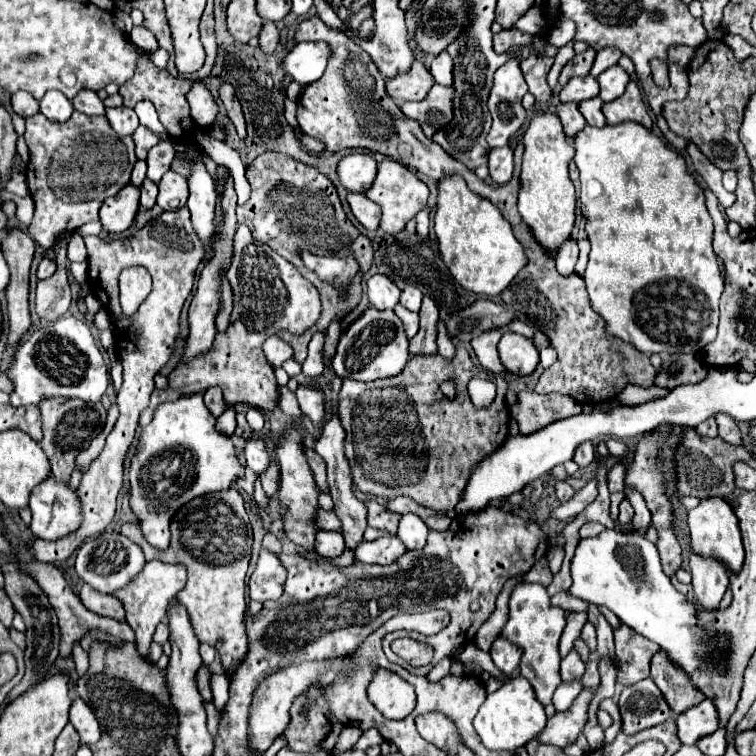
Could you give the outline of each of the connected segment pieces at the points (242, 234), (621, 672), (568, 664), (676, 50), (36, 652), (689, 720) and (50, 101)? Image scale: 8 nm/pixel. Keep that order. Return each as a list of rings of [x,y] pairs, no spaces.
[[[240,224],[234,234],[234,258],[226,270],[226,278],[234,292],[234,308],[228,330],[216,334],[208,354],[190,360],[186,366],[178,366],[168,376],[166,390],[152,392],[148,408],[140,414],[138,428],[146,428],[152,422],[152,414],[162,402],[204,392],[210,386],[222,388],[228,406],[248,404],[258,410],[272,410],[278,404],[278,382],[274,368],[264,358],[262,342],[278,330],[302,334],[306,328],[310,328],[322,312],[320,294],[316,286],[306,280],[290,262],[278,256],[270,246],[254,240],[248,226],[244,224]]]
[[[620,622],[614,630],[616,644],[616,684],[630,686],[644,680],[650,674],[650,658],[658,652],[658,646],[640,634],[634,634],[630,626]]]
[[[570,650],[562,658],[562,681],[569,682],[570,678],[582,677],[585,672],[585,663],[581,660],[576,650]]]
[[[676,44],[676,46],[668,48],[668,60],[678,66],[688,66],[688,62],[692,60],[692,54],[694,54],[694,48],[690,48],[690,46]]]
[[[4,562],[2,564],[2,572],[6,578],[6,586],[4,592],[8,594],[8,598],[12,600],[14,608],[18,614],[22,614],[24,622],[26,622],[26,650],[24,650],[24,662],[26,662],[26,674],[20,680],[20,684],[8,694],[8,700],[14,700],[16,696],[20,696],[22,692],[34,688],[34,684],[42,682],[44,678],[48,678],[56,658],[58,658],[58,644],[60,644],[60,628],[58,628],[58,618],[46,598],[46,594],[40,590],[40,586],[26,574],[22,574],[18,570],[18,566],[14,562]]]
[[[708,698],[702,700],[698,706],[682,712],[676,720],[678,724],[678,738],[682,744],[696,744],[702,736],[712,734],[720,728],[718,710],[714,710],[714,702]]]
[[[50,90],[42,100],[40,100],[40,112],[52,120],[52,122],[66,122],[74,108],[72,108],[72,102],[58,90]]]

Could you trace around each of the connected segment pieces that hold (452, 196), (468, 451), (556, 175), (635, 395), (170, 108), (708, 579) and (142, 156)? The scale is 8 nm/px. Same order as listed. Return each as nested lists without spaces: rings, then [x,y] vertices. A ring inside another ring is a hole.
[[[458,174],[438,180],[434,232],[442,262],[448,266],[454,280],[470,292],[498,296],[526,264],[522,246],[500,210],[490,200],[472,192]]]
[[[456,346],[456,354],[452,360],[442,358],[436,354],[416,354],[406,364],[404,372],[388,378],[388,380],[376,380],[376,382],[356,382],[350,378],[342,380],[340,390],[340,402],[338,402],[338,414],[342,420],[342,426],[346,430],[346,458],[350,460],[352,478],[354,484],[364,494],[374,494],[376,498],[390,500],[396,496],[410,496],[418,504],[438,510],[438,512],[450,512],[454,510],[462,488],[466,486],[466,478],[470,470],[488,454],[492,454],[504,440],[508,438],[508,420],[510,410],[506,404],[506,380],[504,376],[494,380],[494,376],[474,366],[468,350],[464,346]],[[472,378],[488,378],[496,384],[496,398],[486,408],[476,408],[466,392],[466,384]],[[446,380],[454,380],[456,396],[454,400],[446,398],[440,390],[440,384]]]
[[[536,112],[524,138],[524,162],[520,174],[520,194],[518,194],[518,212],[526,226],[530,228],[534,240],[554,258],[554,250],[572,236],[576,222],[576,196],[574,184],[568,178],[568,164],[574,156],[574,146],[566,140],[562,124],[556,114]]]
[[[628,384],[628,386],[618,394],[618,400],[620,400],[620,404],[636,406],[636,404],[650,402],[650,400],[654,400],[654,398],[662,398],[662,396],[666,396],[666,394],[668,394],[668,390],[658,388],[658,386],[642,388],[642,386],[636,386],[636,384]]]
[[[142,56],[140,62],[138,62],[138,68],[136,68],[136,74],[128,82],[124,82],[118,92],[120,92],[122,100],[124,100],[124,106],[128,106],[128,108],[134,108],[138,104],[138,100],[150,100],[156,106],[160,122],[164,124],[164,127],[172,137],[176,136],[174,140],[178,140],[184,135],[188,138],[188,133],[195,128],[194,122],[192,122],[190,114],[188,114],[190,112],[190,104],[188,104],[188,100],[184,96],[184,94],[188,94],[188,90],[190,90],[188,86],[190,84],[192,84],[192,80],[176,78],[168,70],[156,68],[152,62],[148,62],[146,56]]]
[[[690,554],[692,588],[698,606],[704,610],[718,610],[718,604],[728,588],[728,568],[712,558],[698,558]]]
[[[138,126],[136,134],[132,138],[134,138],[134,144],[136,144],[136,156],[138,156],[138,160],[146,160],[148,150],[160,142],[160,138],[154,136],[152,130],[148,130],[146,126]]]

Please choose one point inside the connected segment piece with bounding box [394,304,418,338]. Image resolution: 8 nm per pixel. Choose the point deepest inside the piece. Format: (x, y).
(410, 320)

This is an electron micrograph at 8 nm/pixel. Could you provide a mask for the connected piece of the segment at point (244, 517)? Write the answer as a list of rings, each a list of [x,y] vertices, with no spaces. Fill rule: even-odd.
[[[232,486],[228,490],[220,490],[218,494],[192,498],[174,514],[170,522],[170,546],[166,550],[152,550],[138,522],[122,524],[120,534],[142,546],[146,560],[156,558],[162,562],[178,562],[186,566],[188,582],[186,588],[178,592],[176,602],[186,608],[196,638],[216,648],[226,672],[230,674],[242,662],[248,650],[244,628],[244,588],[252,550],[252,524],[240,492]]]

